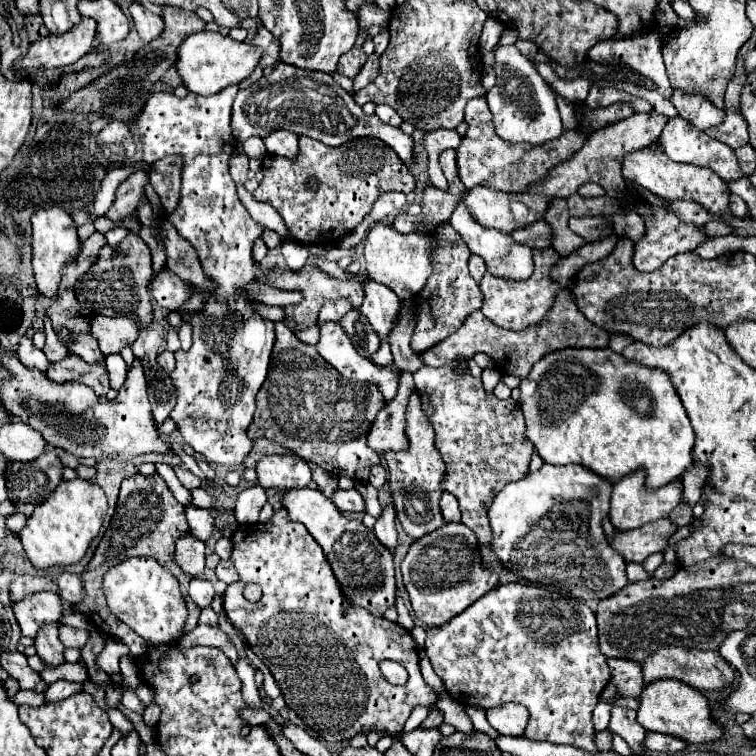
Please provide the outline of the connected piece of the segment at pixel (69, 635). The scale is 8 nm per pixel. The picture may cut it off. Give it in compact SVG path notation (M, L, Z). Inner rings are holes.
M61 626L59 638L61 638L61 642L65 642L67 648L83 648L89 640L89 630L77 630L77 628L69 628L69 626Z

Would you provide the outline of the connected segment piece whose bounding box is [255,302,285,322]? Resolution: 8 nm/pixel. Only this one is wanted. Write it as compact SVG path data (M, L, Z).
M255 302L255 310L263 316L263 318L267 318L267 320L273 320L273 322L277 322L277 320L283 320L283 308L277 308L277 306L267 306L267 304L257 304Z

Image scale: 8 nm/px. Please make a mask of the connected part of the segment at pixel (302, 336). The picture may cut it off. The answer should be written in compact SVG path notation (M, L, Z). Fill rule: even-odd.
M309 326L305 330L297 332L297 338L305 344L317 344L319 342L319 328L317 326Z

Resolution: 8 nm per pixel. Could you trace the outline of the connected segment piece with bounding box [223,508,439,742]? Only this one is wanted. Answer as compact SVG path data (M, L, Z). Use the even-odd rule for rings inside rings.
M285 508L277 510L267 524L241 524L233 532L231 542L231 562L237 568L239 578L247 578L263 586L263 596L259 602L249 602L243 598L241 582L227 586L223 594L223 610L229 622L247 636L253 652L267 664L287 706L295 710L295 714L323 740L345 742L355 734L369 734L373 730L397 736L415 706L433 708L437 704L439 696L421 678L419 654L413 636L403 626L389 622L387 618L375 618L365 608L349 606L341 598L341 590L337 590L337 580L325 562L321 546L309 538L305 526L289 522ZM381 660L395 660L405 666L409 672L407 684L391 686L379 672Z

